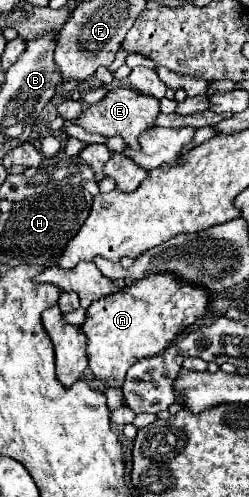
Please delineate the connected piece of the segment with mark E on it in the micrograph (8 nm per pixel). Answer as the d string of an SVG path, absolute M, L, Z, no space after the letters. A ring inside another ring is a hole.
M119 86L119 88L111 88L97 104L87 106L85 112L81 112L81 116L73 120L73 124L81 126L85 132L91 134L103 134L103 136L121 134L125 144L129 144L131 148L139 148L137 146L139 134L145 132L149 126L153 126L157 116L159 116L159 102L153 96L143 96L133 88Z

